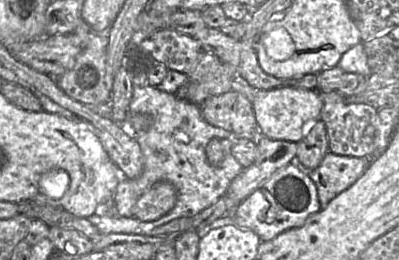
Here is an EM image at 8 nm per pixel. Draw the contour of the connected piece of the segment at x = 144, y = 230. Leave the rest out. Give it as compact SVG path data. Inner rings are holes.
M133 84L128 113L129 115L142 114L149 117L151 120L151 123L146 130L135 132L133 136L131 136L137 141L141 149L144 158L143 171L136 179L122 178L120 176L120 181L113 195L113 203L116 208L116 213L119 216L98 215L95 213L87 218L101 232L101 234L123 233L149 236L154 228L167 224L172 220L183 217L193 217L214 204L221 196L223 196L229 188L232 180L243 170L243 167L231 154L233 140L240 137L237 137L236 134L223 128L209 124L202 117L199 105L179 97L176 93L172 94L165 92L148 84ZM212 138L218 138L223 149L222 163L220 166L216 167L209 164L205 155L205 147ZM158 181L169 182L175 187L177 192L175 206L167 214L154 221L143 222L134 218L133 208L137 200Z

